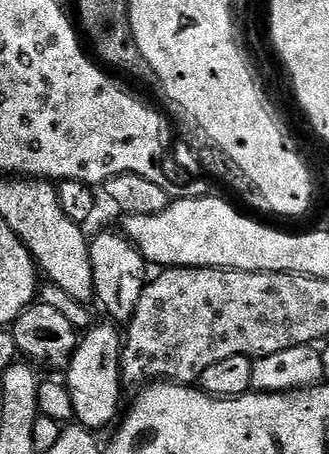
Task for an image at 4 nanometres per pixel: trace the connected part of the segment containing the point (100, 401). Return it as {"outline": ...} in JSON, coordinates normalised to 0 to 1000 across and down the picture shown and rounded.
{"outline":[[[286,714],[255,729],[204,808],[204,822],[210,822],[204,848],[216,863],[216,890],[228,890],[225,923],[261,947],[286,952],[307,952],[316,938],[340,941],[359,927],[362,905],[371,901],[368,764],[374,744],[353,716],[328,716]]]}

